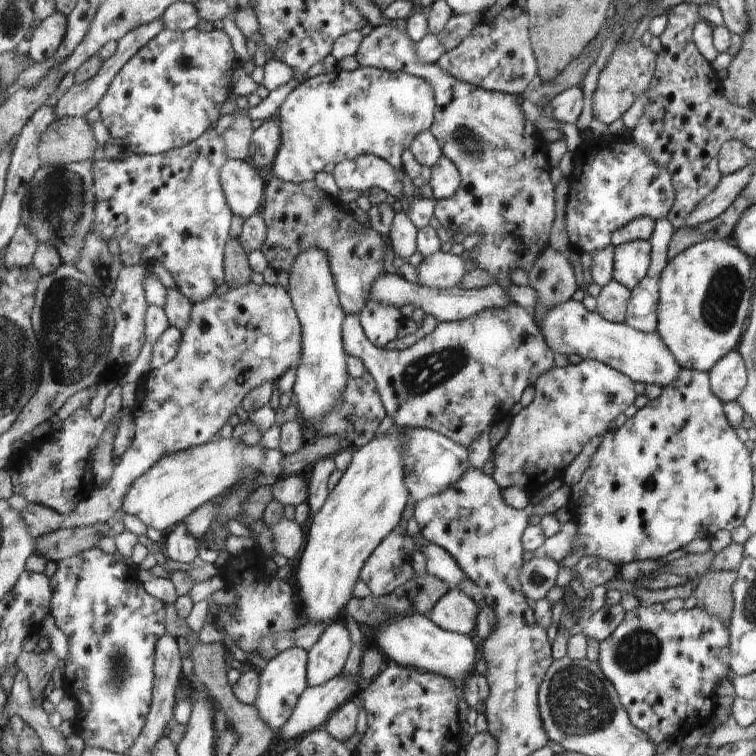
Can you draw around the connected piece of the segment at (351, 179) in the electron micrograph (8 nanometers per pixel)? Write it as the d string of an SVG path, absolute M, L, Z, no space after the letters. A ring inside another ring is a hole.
M362 154L336 164L331 172L340 193L344 190L368 192L370 188L382 188L387 194L400 198L403 195L404 169L396 170L391 162L372 154Z

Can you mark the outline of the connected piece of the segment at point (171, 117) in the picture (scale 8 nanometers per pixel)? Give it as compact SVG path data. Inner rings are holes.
M196 28L180 32L164 29L148 46L145 46L124 66L112 83L108 94L99 106L102 120L111 131L114 144L134 154L158 155L183 145L190 145L212 124L218 124L220 108L228 98L230 78L236 54L224 30L202 32Z

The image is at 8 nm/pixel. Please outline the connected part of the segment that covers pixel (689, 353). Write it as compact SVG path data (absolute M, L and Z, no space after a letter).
M727 239L702 241L669 260L662 270L655 331L682 368L708 373L716 362L738 349L750 300L752 280L748 255Z

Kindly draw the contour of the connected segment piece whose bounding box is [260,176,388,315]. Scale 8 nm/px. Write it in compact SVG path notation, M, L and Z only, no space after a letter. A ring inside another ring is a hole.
M273 176L265 185L264 190L264 210L260 213L266 225L266 238L262 244L262 254L266 257L266 262L275 271L290 272L292 264L296 261L296 256L304 252L310 246L316 246L326 252L330 259L331 273L335 277L335 285L339 291L339 301L343 305L345 314L356 314L367 306L367 292L372 289L372 284L376 278L380 277L384 271L384 256L386 256L386 242L384 238L372 227L365 228L360 222L356 221L352 212L345 212L337 203L335 197L326 194L318 186L314 179L308 182L294 184L284 182L280 178Z

